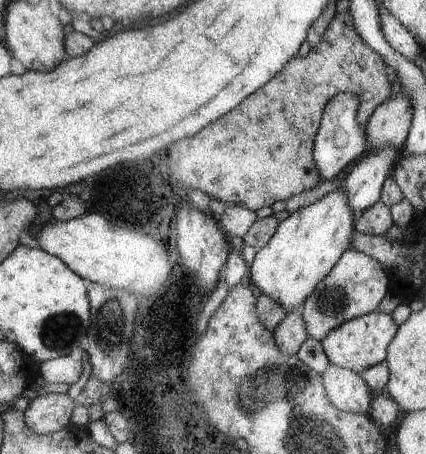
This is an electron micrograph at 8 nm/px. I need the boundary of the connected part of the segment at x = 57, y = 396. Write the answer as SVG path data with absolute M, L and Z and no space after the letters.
M47 393L30 400L25 423L39 435L54 434L71 425L70 416L77 404L68 393Z

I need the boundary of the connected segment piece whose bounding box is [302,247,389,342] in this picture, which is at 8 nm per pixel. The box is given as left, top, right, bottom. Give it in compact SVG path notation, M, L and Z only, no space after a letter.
M354 247L346 249L328 276L322 279L302 304L302 316L309 336L321 342L333 328L378 310L378 304L389 292L388 274L385 270L385 266L371 256Z

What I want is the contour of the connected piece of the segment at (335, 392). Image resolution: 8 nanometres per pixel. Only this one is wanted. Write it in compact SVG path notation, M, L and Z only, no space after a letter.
M329 364L322 376L327 397L336 408L370 414L374 392L357 372Z

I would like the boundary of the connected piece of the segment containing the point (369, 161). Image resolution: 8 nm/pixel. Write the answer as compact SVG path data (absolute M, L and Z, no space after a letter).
M380 149L364 156L344 178L340 191L354 216L381 200L381 188L388 171L394 168L395 149Z

